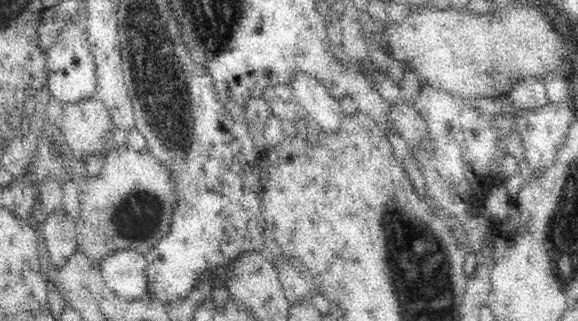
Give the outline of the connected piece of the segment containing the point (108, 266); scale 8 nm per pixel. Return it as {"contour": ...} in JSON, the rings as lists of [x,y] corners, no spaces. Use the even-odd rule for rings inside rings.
{"contour":[[[135,250],[116,251],[103,261],[103,279],[107,281],[109,289],[121,285],[121,279],[125,281],[125,293],[115,291],[117,297],[125,297],[129,301],[141,299],[145,295],[145,287],[148,287],[147,268],[148,261],[144,254]]]}

